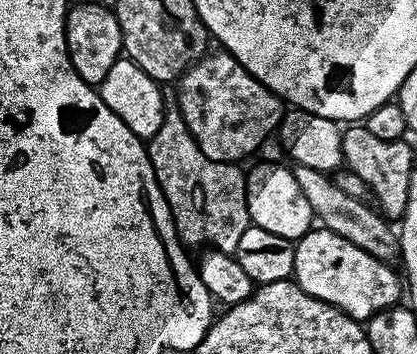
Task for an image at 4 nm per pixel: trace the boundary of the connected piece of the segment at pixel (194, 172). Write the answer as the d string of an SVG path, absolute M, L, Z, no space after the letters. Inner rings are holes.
M177 108L165 111L163 124L154 136L148 139L150 163L156 172L156 180L164 192L164 200L170 209L170 218L178 229L178 236L187 247L209 248L225 254L233 254L240 244L240 236L252 225L248 216L246 203L246 174L241 165L233 162L217 162L208 160L204 152L196 144L196 140L188 132L188 124L184 124L182 113Z

